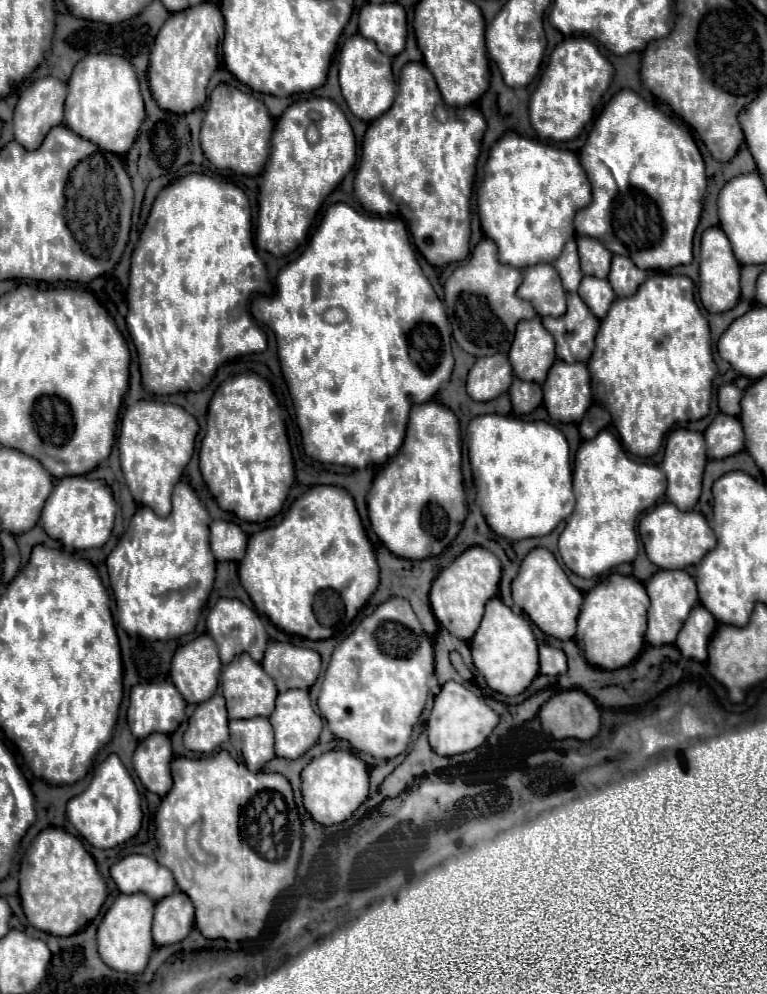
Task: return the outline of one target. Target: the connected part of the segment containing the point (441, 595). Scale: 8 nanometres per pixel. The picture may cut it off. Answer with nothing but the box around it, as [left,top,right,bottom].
[429,546,501,640]

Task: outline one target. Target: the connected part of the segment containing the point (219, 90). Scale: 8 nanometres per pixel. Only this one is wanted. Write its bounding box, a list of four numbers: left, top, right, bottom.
[199,84,273,176]

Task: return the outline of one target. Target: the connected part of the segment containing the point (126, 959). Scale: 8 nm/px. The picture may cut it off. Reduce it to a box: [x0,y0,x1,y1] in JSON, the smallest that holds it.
[97,894,155,974]

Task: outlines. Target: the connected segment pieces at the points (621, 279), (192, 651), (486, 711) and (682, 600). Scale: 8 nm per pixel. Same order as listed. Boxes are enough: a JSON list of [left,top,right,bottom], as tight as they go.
[[609,256,647,298],[171,634,221,704],[427,680,499,756],[645,570,699,646]]

